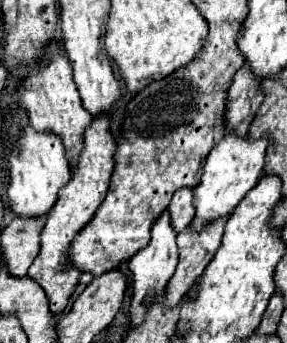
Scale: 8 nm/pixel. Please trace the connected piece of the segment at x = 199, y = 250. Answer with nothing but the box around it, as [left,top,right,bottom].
[164,218,228,308]

